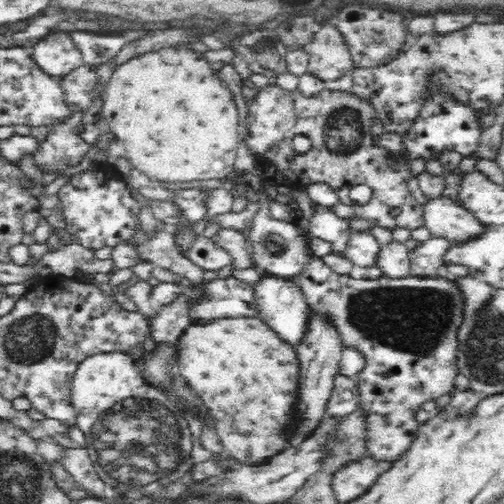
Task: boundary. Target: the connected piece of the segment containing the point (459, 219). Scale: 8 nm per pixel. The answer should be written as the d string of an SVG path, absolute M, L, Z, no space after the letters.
M448 197L428 199L423 207L423 217L425 227L433 237L443 236L454 244L484 232L484 225L470 211Z

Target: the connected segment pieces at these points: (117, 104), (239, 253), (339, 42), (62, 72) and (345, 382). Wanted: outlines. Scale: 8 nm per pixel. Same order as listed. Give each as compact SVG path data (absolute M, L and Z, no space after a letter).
M162 48L158 52L146 52L146 54L138 54L130 60L126 60L124 64L115 66L113 73L108 78L106 89L104 90L103 105L101 114L103 115L103 128L115 134L115 136L126 146L126 158L130 162L132 168L153 177L161 182L187 182L193 180L209 180L209 179L232 179L234 164L237 159L237 149L239 148L239 122L238 109L234 97L230 93L225 82L218 77L218 71L212 70L210 64L194 50L190 48Z
M220 227L220 230L210 238L210 241L228 251L228 254L234 259L234 268L253 267L251 260L253 248L248 241L247 232Z
M324 24L322 28L319 28L314 34L312 42L304 48L309 54L308 73L317 76L320 80L336 80L350 74L354 69L349 46L345 43L342 33L330 24Z
M54 32L42 38L32 52L32 58L46 74L61 78L84 65L81 52L68 32Z
M336 374L332 384L332 392L328 398L326 416L346 417L355 412L359 406L359 388L357 379L343 374Z

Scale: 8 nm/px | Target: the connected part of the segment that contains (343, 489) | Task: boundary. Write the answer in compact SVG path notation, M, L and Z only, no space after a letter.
M365 455L358 460L346 462L332 474L331 487L338 502L350 502L364 494L380 476L378 461Z

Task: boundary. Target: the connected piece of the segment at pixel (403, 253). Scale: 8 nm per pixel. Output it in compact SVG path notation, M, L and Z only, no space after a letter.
M392 241L390 244L381 245L378 253L377 267L382 274L391 278L402 278L410 276L410 257L404 242Z

